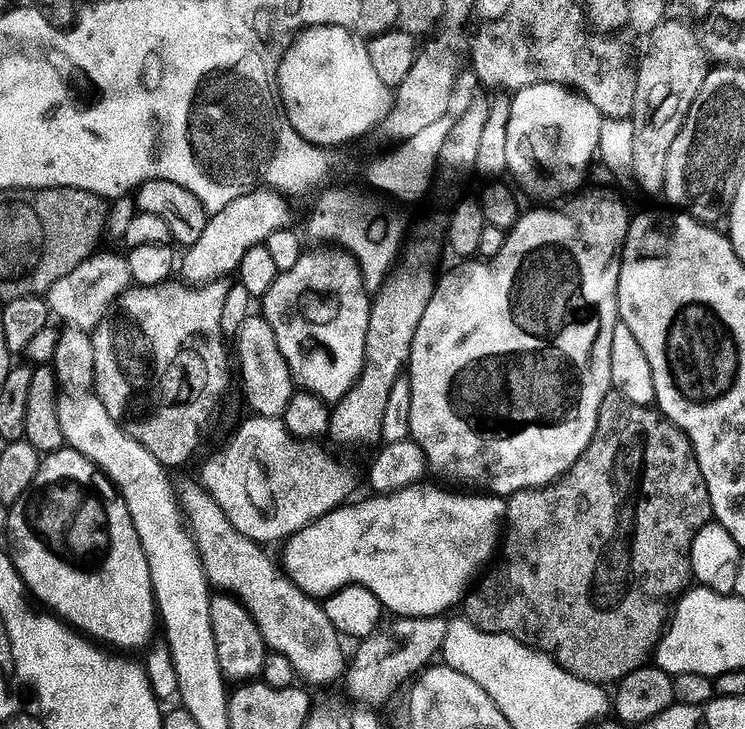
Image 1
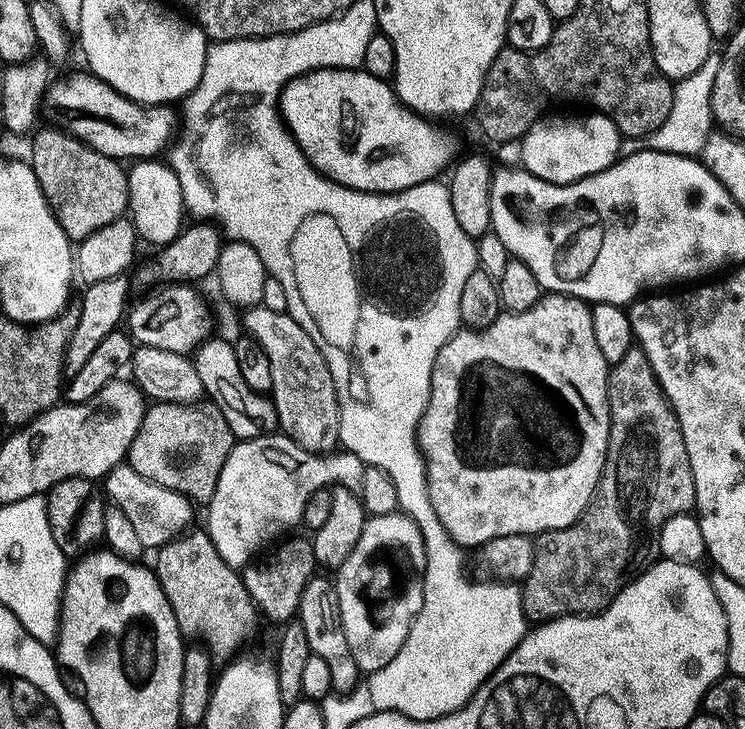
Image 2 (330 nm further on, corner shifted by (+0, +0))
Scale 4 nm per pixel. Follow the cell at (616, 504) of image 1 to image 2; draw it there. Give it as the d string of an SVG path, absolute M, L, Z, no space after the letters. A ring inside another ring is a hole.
M633 346L630 354L626 354L626 358L620 364L610 368L608 373L608 403L612 406L612 433L608 443L608 461L604 467L604 473L600 479L596 496L592 499L592 505L580 515L580 521L574 526L570 526L566 530L543 533L535 541L536 553L534 554L533 569L530 570L528 578L522 584L524 612L527 614L529 621L547 622L566 616L598 616L601 612L606 611L615 602L616 595L623 588L627 588L641 572L645 571L646 565L653 559L651 556L652 552L654 556L654 537L659 533L663 524L676 516L689 515L695 509L696 487L694 486L694 470L690 466L690 454L686 450L686 442L680 429L680 419L676 417L676 412L672 409L671 402L664 398L662 386L650 366L650 358L646 358L646 354L638 346Z

